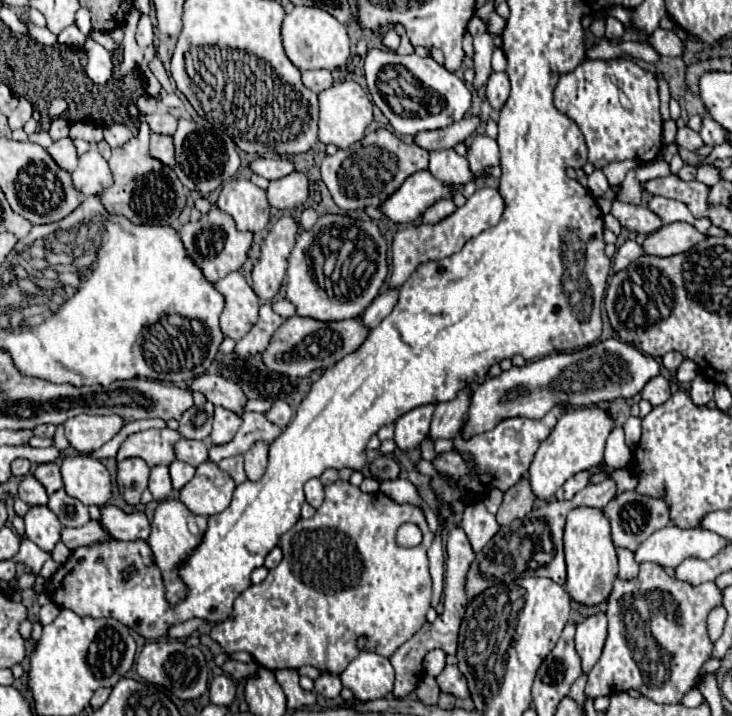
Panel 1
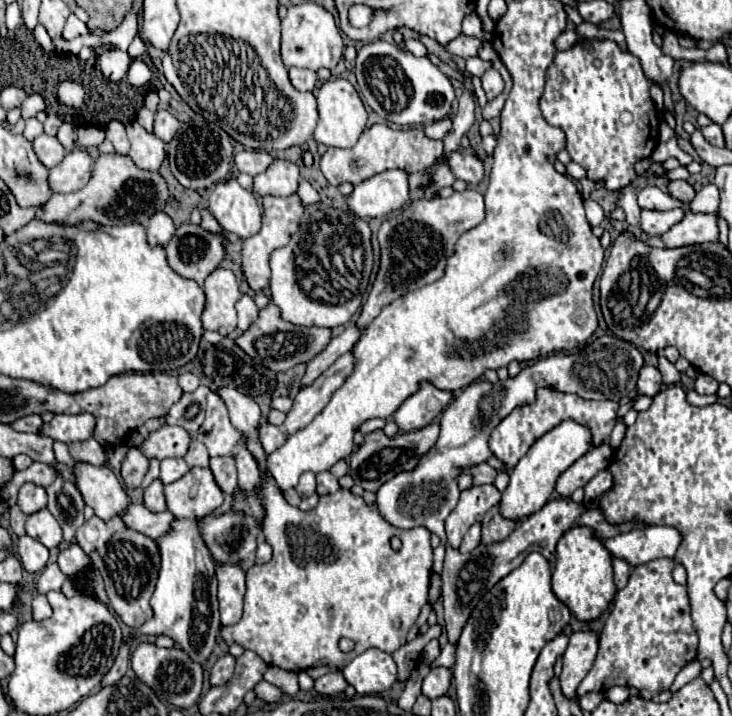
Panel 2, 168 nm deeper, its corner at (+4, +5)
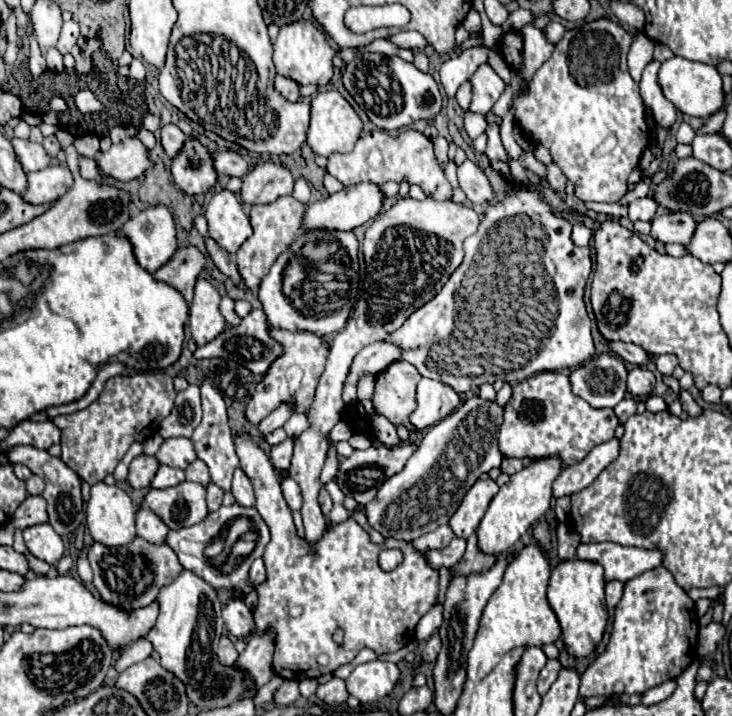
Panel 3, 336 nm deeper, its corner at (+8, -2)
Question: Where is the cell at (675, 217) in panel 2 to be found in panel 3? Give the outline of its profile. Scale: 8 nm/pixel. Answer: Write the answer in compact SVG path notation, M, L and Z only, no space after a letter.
M667 212L651 220L651 238L663 244L685 244L695 230L695 220L687 212Z

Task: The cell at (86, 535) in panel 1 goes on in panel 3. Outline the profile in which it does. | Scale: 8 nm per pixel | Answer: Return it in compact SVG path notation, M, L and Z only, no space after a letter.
M135 536L133 542L119 546L119 554L115 546L105 546L101 542L93 542L85 550L93 568L93 584L101 600L121 610L139 610L149 606L155 600L159 588L169 584L183 570L175 552L167 544L151 544L141 536Z

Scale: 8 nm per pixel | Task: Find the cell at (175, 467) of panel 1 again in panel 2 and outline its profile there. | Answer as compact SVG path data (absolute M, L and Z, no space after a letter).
M163 459L161 461L161 475L159 479L167 485L181 479L189 471L189 465L183 459Z

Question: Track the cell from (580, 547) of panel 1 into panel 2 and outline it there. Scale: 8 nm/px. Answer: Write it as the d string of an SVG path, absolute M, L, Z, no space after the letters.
M571 527L557 543L557 561L553 569L553 593L563 601L579 621L595 621L613 601L617 589L613 583L611 553L587 527Z

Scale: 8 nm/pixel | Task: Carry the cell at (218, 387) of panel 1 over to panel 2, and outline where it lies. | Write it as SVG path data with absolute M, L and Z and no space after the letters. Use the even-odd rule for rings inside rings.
M227 387L227 389L221 389L221 391L217 391L217 393L223 397L223 401L225 401L227 409L229 409L231 423L235 425L235 429L237 429L241 435L247 433L247 437L251 437L251 441L247 441L245 447L249 449L249 453L255 457L255 461L257 461L259 467L261 467L259 497L261 497L261 501L263 501L263 509L265 509L263 535L265 535L267 543L273 547L273 557L271 557L269 563L265 563L265 565L253 565L253 567L249 569L249 573L247 573L247 593L245 593L245 611L243 611L243 617L241 617L241 621L239 621L237 625L233 625L233 627L223 627L223 629L221 629L221 637L223 637L223 641L225 641L227 645L239 643L239 645L245 647L245 649L255 651L255 653L257 653L267 665L275 665L275 667L281 667L281 669L287 669L287 671L295 671L295 673L297 673L297 671L303 671L303 669L319 667L319 665L325 665L325 663L327 663L327 665L343 667L343 665L347 665L347 661L351 661L353 657L357 657L359 653L363 653L363 651L367 651L367 649L371 649L371 647L381 649L381 651L385 651L385 653L393 653L393 651L397 651L397 649L405 643L407 631L409 631L411 625L417 621L419 611L421 611L423 605L427 603L429 579L431 579L431 565L433 565L431 533L427 533L427 529L423 529L423 527L415 527L415 529L395 529L391 523L387 523L387 521L379 515L379 511L377 511L375 505L369 507L361 497L353 495L353 493L347 491L347 489L339 489L339 491L333 493L333 495L323 495L313 511L301 511L301 509L289 505L289 503L285 501L281 489L275 485L275 481L271 481L271 477L267 477L267 473L263 473L263 465L267 465L267 453L263 453L263 447L259 445L259 441L255 441L255 425L261 423L261 413L259 413L257 403L255 403L251 397L239 393L237 389L229 389L229 387ZM393 535L397 535L397 537L403 541L401 551L393 551L393 549L391 549L389 539L391 539ZM341 637L347 637L347 639L351 639L351 641L355 643L355 649L353 649L351 653L343 653L343 651L339 649L337 643L339 643Z

